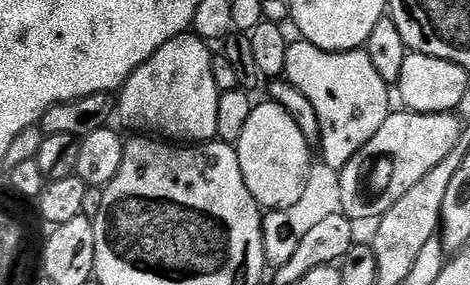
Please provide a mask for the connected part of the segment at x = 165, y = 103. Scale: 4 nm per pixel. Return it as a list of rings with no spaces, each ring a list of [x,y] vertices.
[[[187,32],[164,44],[128,78],[116,100],[116,116],[128,128],[144,132],[148,123],[161,137],[186,144],[211,142],[218,135],[216,117],[219,111],[219,90],[212,74],[213,53],[207,41]]]

